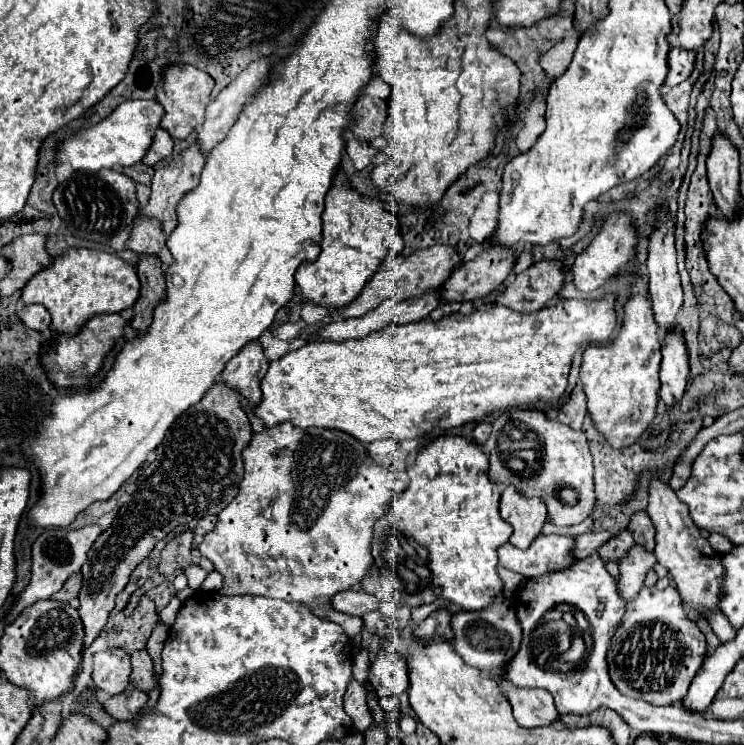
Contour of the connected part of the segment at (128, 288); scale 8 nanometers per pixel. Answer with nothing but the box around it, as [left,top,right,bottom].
[21,248,141,336]

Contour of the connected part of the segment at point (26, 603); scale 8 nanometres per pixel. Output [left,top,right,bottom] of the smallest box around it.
[5,526,101,626]

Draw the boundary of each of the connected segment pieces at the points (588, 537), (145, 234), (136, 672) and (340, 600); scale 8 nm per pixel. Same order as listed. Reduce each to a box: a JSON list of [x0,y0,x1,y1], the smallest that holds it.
[[573,532,613,560],[127,216,173,270],[129,650,159,692],[333,590,379,616]]

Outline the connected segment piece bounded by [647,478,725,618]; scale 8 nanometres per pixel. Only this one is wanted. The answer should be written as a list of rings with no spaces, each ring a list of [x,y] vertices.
[[[651,478],[647,514],[651,514],[651,520],[657,530],[657,546],[655,546],[657,562],[663,564],[673,576],[683,604],[695,610],[701,618],[707,618],[707,612],[719,610],[723,598],[725,568],[721,564],[721,554],[717,554],[711,548],[709,540],[701,536],[699,528],[693,526],[687,506],[677,498],[677,494],[669,488],[669,484],[661,484],[657,478]]]

